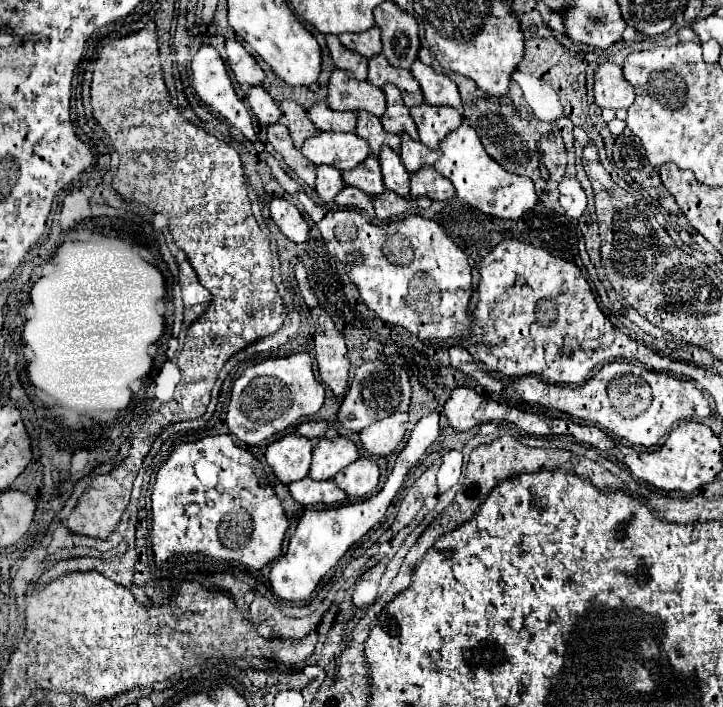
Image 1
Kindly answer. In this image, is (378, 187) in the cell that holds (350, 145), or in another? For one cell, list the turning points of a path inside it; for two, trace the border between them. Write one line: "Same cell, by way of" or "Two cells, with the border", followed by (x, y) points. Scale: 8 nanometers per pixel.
Two cells, with the border (342, 171), (356, 169), (360, 164), (362, 164), (362, 162), (364, 162), (364, 160), (368, 159), (368, 156), (371, 153)

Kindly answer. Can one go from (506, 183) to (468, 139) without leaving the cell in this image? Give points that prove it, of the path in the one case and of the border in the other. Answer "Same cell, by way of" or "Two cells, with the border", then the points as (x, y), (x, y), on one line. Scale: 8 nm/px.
Same cell, by way of (479, 164)

